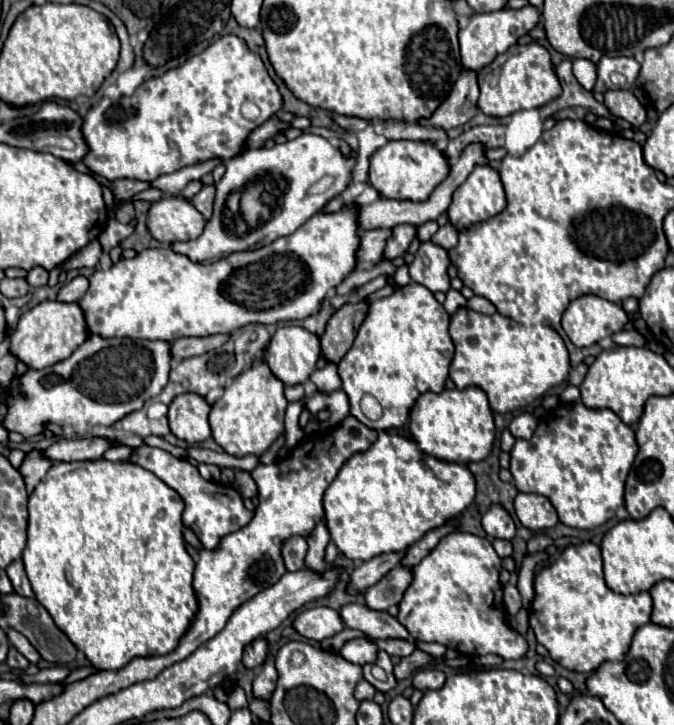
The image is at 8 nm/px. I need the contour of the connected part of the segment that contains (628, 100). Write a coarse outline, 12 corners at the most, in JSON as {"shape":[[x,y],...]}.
{"shape":[[624,89],[606,91],[604,105],[634,127],[646,109]]}

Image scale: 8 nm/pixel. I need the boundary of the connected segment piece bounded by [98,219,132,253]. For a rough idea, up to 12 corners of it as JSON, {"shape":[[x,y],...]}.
{"shape":[[116,219],[108,221],[100,239],[102,249],[110,253],[130,233],[130,225]]}

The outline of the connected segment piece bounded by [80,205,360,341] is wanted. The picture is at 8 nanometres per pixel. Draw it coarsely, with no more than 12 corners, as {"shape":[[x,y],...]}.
{"shape":[[356,207],[210,265],[144,249],[90,275],[90,333],[304,319],[356,267]]}

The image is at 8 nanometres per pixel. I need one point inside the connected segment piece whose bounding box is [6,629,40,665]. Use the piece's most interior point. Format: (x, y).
(17, 639)

